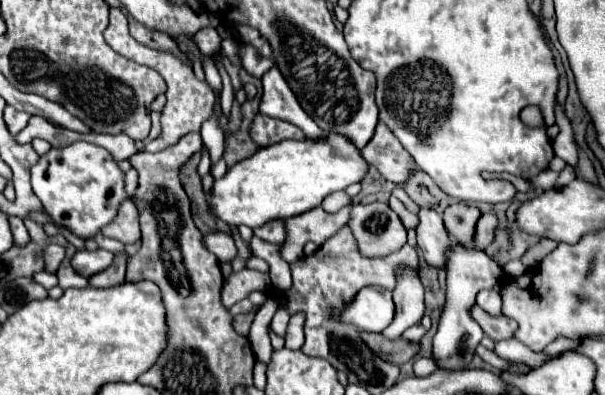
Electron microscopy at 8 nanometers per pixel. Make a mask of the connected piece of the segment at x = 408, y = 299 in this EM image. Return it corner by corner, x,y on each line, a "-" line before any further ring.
403,270
397,288
393,290
395,300
395,318
393,322
381,332
389,340
397,340
407,328
421,322
425,314
425,302
423,302
423,284
417,278
415,272

